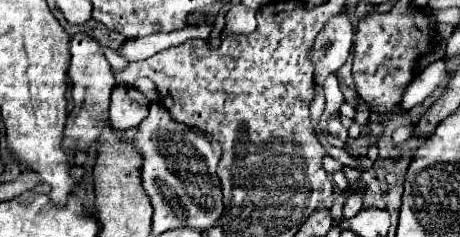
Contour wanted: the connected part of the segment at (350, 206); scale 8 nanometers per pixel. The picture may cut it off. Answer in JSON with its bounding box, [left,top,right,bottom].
[343,190,363,218]

